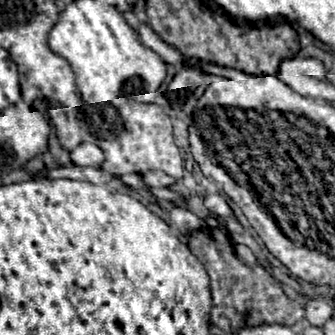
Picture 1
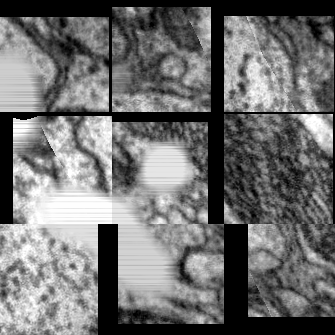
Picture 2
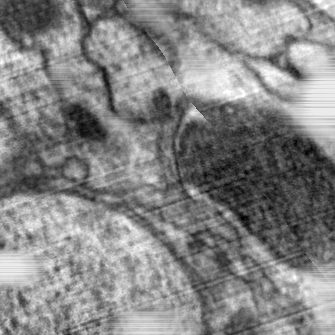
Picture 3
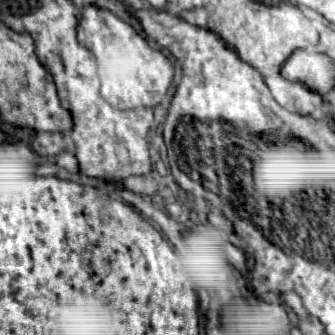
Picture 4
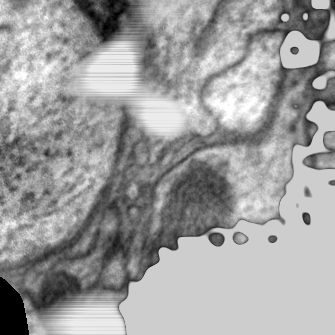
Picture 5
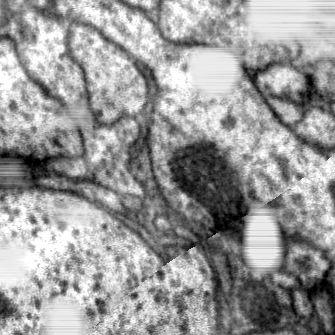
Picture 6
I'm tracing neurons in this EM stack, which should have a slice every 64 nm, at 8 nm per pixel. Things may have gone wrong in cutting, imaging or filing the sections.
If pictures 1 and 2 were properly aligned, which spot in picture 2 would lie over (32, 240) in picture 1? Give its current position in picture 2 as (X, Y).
(4, 259)

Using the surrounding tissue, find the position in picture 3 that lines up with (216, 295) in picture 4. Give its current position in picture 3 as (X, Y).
(225, 307)

